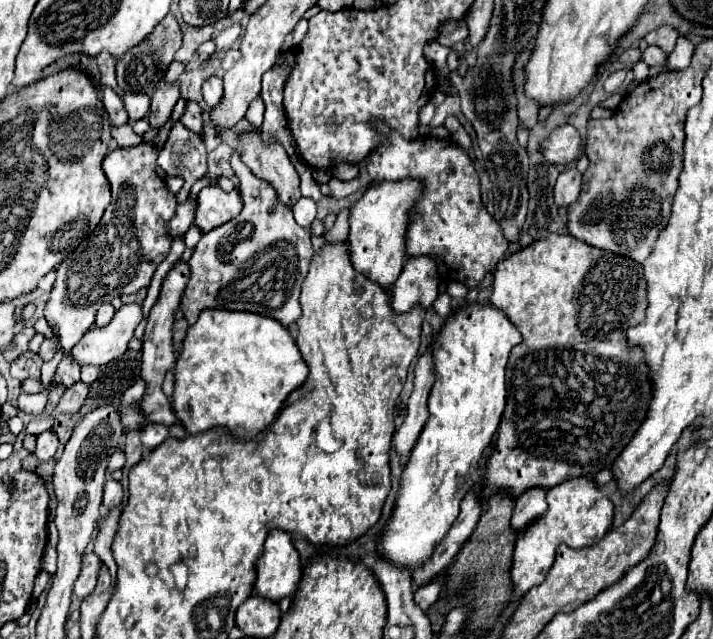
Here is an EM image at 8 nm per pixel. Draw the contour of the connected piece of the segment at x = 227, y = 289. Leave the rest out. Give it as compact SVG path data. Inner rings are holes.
M233 154L233 170L241 180L243 210L231 222L203 234L199 244L193 248L189 260L191 274L179 310L185 314L185 320L189 324L195 324L199 312L205 308L223 308L223 310L237 310L237 312L255 312L273 318L281 322L285 328L289 328L301 316L301 306L299 306L301 284L309 272L309 264L315 254L311 244L311 232L297 226L293 212L277 200L277 192L271 188L271 184L253 176L245 168L245 164L237 158L237 154Z

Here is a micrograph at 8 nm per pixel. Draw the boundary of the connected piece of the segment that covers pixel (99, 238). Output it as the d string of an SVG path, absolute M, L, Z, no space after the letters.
M151 144L117 148L105 156L103 172L111 184L113 200L107 206L97 228L73 250L71 264L69 258L65 258L57 268L57 278L45 306L45 320L49 322L53 334L59 338L63 350L71 350L79 342L79 338L87 332L87 328L93 326L95 312L101 304L111 302L115 296L135 294L139 288L147 288L151 284L155 268L167 258L171 248L171 238L167 236L165 226L175 214L177 198L173 192L167 190L163 180L157 176L155 168L157 168L157 150Z

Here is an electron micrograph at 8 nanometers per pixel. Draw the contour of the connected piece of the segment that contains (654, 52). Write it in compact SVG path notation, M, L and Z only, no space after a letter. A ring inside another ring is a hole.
M649 46L643 54L641 54L641 60L647 64L647 66L665 66L667 64L667 56L661 48L657 46Z

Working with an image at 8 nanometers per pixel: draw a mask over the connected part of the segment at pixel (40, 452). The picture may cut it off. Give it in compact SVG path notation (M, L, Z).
M41 432L37 434L37 448L35 448L35 456L39 460L51 460L55 456L55 450L57 450L57 436L55 432Z

